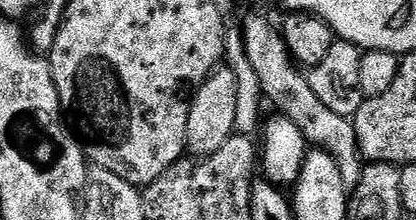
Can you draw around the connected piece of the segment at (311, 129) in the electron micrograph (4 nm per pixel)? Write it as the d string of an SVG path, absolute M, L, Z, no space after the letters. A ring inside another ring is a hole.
M250 16L246 25L240 29L242 44L246 47L248 60L252 62L252 70L256 70L256 78L260 78L263 97L278 107L277 111L285 116L304 134L307 145L317 146L321 151L331 152L340 166L340 176L344 178L347 193L360 186L364 161L362 151L356 138L354 121L349 116L335 114L328 110L324 102L316 96L312 86L308 86L306 72L296 63L290 55L286 40L281 31L266 16Z

